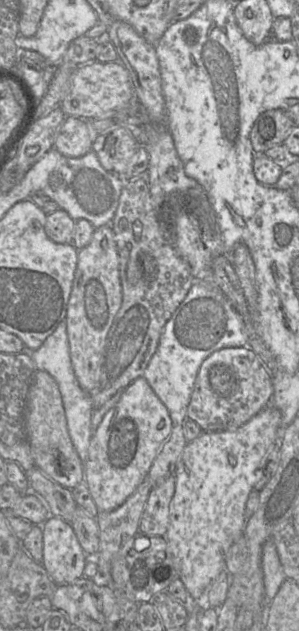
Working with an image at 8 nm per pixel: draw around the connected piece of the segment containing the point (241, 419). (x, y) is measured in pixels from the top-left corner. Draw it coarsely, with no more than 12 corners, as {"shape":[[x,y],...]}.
{"shape":[[250,348],[202,362],[187,418],[233,431],[269,405],[271,375]]}

